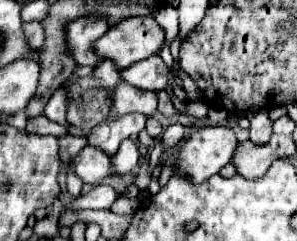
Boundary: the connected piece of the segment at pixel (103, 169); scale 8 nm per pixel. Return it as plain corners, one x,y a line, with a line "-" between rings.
85,145
75,157
73,157
75,175
83,183
97,185
111,177
111,159
105,153
99,153
93,145

